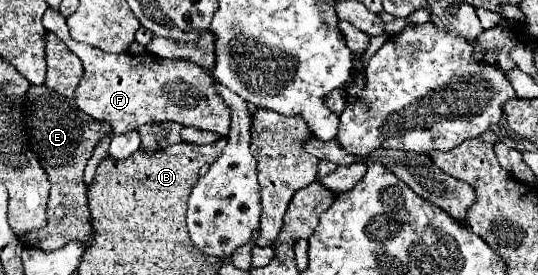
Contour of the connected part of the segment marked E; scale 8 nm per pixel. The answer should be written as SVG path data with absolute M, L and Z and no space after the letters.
M30 85L24 105L24 123L30 139L30 147L38 161L42 163L48 179L50 179L50 197L48 197L48 221L46 227L38 231L28 231L20 241L26 247L36 247L42 251L54 251L72 239L88 239L90 237L90 209L86 201L86 183L82 179L86 161L90 159L98 141L112 131L108 123L94 121L84 111L78 109L72 97L58 95L50 91L46 85Z

